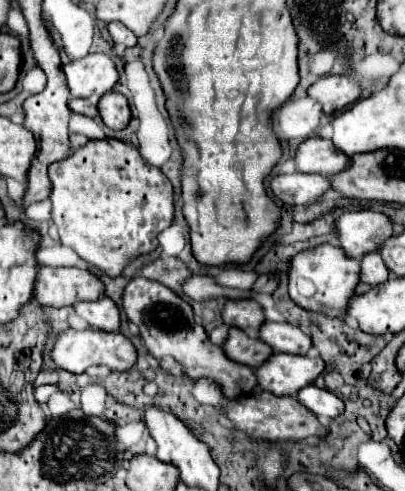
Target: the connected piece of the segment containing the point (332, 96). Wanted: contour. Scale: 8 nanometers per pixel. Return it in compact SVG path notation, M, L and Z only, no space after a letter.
M326 75L308 89L308 95L322 103L326 115L332 115L358 101L360 89L346 75Z

